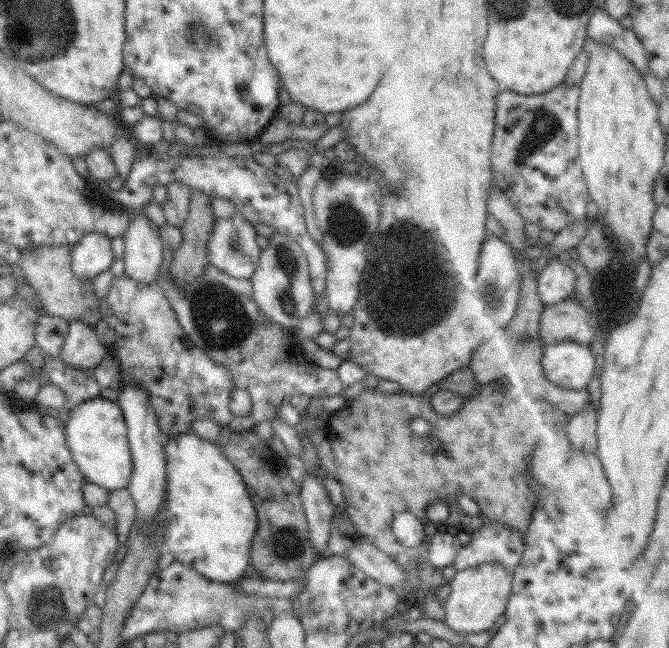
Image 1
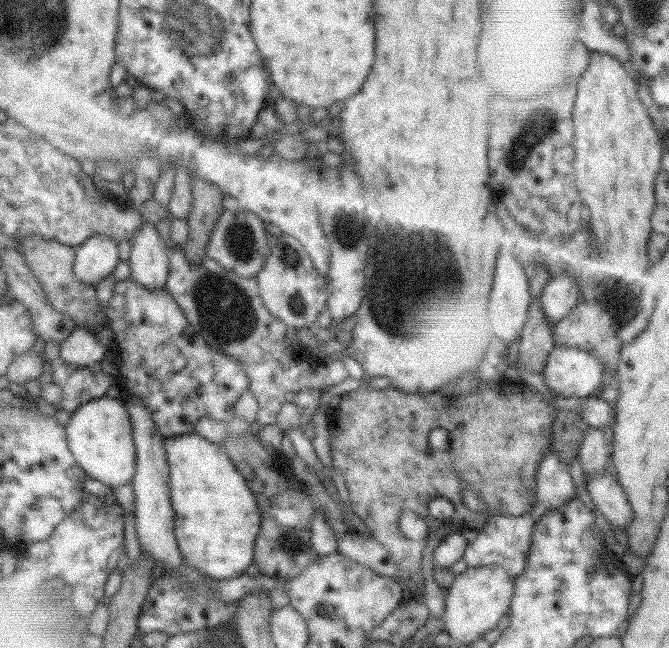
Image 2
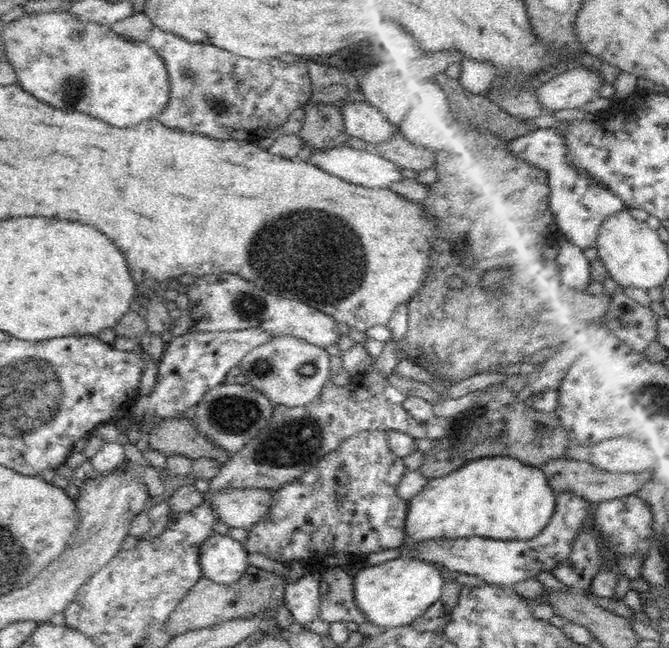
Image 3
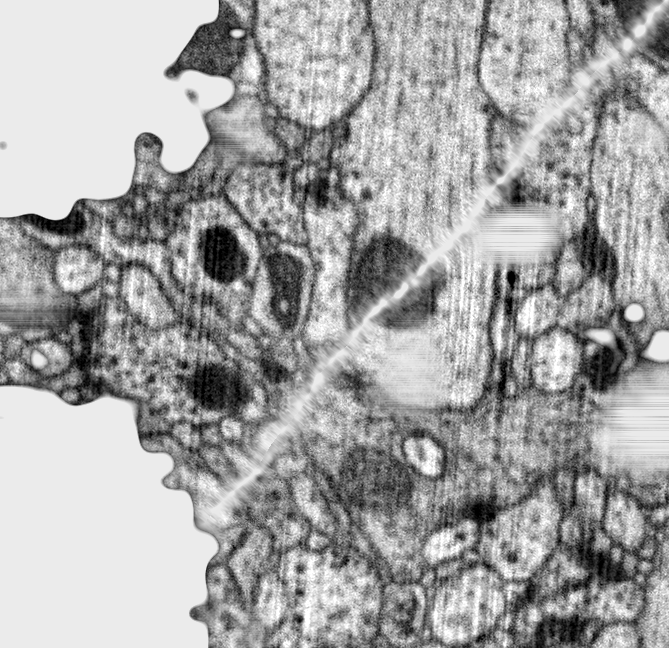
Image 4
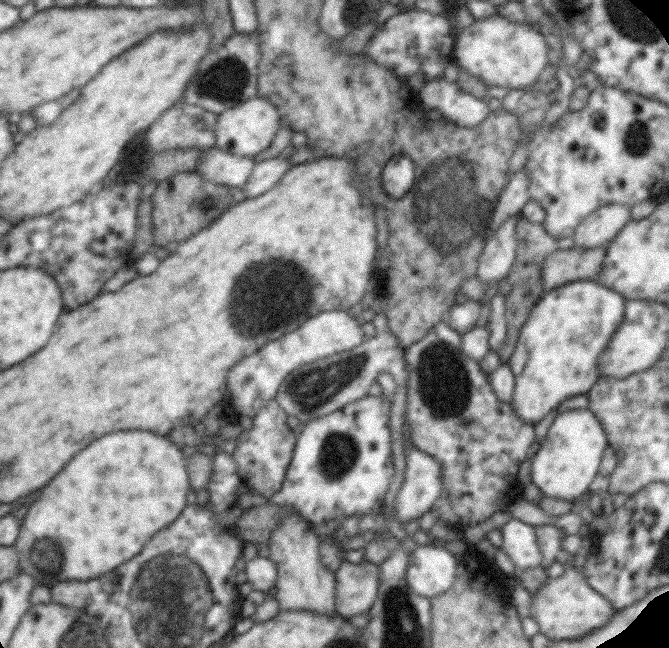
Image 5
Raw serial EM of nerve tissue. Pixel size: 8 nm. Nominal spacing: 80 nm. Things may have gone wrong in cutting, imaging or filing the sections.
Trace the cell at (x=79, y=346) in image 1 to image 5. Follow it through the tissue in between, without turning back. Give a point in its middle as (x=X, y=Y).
(x=519, y=543)

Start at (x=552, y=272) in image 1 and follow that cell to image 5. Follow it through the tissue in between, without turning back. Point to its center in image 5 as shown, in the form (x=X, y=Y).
(x=217, y=166)

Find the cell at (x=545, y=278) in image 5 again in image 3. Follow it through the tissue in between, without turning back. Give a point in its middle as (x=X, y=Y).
(x=594, y=484)

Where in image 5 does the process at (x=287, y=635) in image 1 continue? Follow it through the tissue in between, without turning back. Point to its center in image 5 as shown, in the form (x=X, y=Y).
(x=601, y=226)

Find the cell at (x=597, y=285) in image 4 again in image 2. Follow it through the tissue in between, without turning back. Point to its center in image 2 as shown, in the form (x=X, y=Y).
(x=587, y=327)

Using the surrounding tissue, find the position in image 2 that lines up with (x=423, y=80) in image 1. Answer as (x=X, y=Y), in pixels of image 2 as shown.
(x=419, y=82)

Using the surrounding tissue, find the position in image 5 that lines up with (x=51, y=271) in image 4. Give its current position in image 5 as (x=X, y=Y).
(x=446, y=586)

